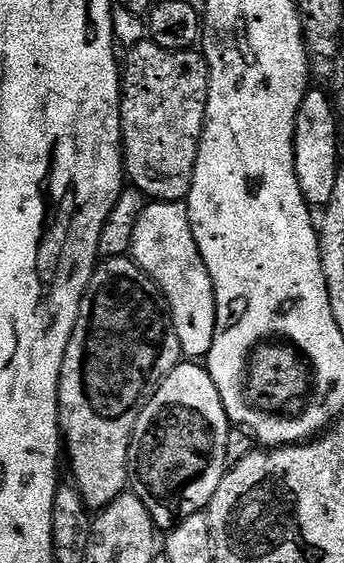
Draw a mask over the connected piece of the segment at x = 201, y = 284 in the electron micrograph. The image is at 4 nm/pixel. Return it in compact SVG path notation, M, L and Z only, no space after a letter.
M149 201L142 216L138 216L130 254L136 257L135 265L160 285L161 292L168 298L176 334L182 340L187 339L190 331L184 327L184 320L190 316L190 312L202 312L202 300L206 304L216 304L216 289L212 286L206 264L198 252L198 244L188 222L187 205L184 202Z

